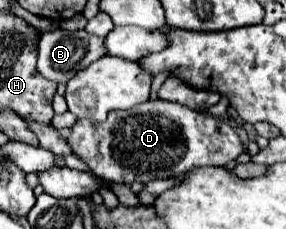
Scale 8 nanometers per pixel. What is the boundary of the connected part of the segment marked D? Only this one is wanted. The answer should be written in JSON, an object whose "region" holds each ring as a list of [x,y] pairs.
{"region":[[[148,100],[130,110],[114,110],[104,122],[94,122],[88,118],[76,120],[68,142],[72,150],[90,166],[90,170],[98,178],[106,182],[122,182],[122,184],[132,184],[136,180],[150,182],[156,178],[178,178],[180,174],[186,174],[188,170],[202,164],[234,162],[240,154],[246,152],[240,136],[224,120],[164,100]]]}

